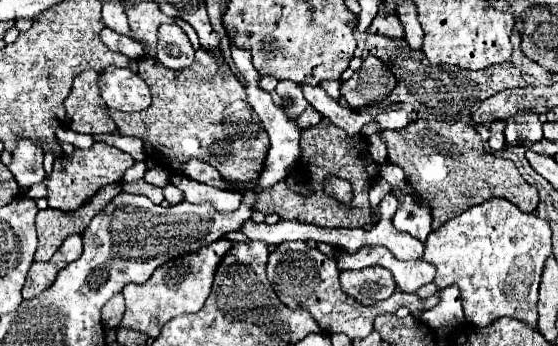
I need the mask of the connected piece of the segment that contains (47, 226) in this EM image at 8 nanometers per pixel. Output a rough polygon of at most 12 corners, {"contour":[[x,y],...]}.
{"contour":[[104,186],[76,212],[54,208],[36,216],[36,260],[48,260],[70,234],[88,222],[122,190]]}

